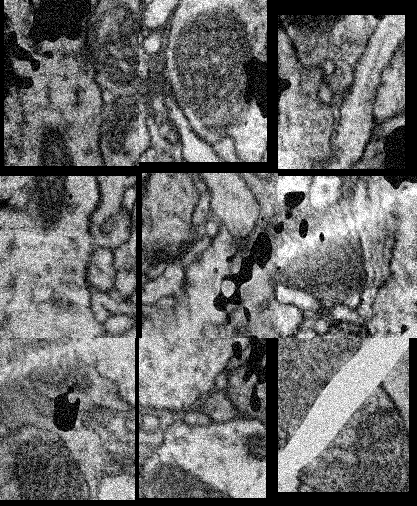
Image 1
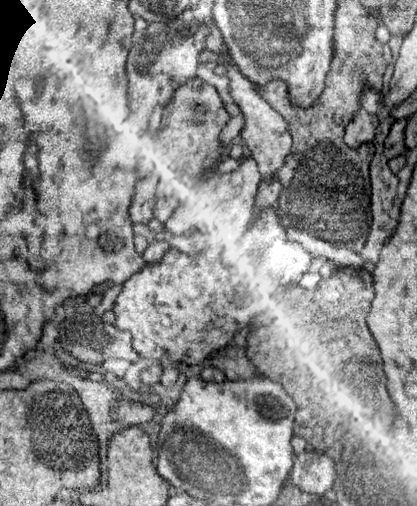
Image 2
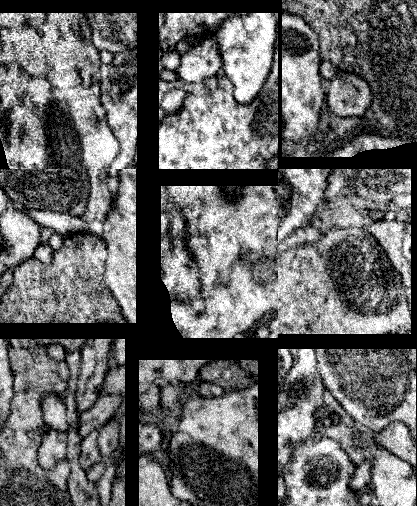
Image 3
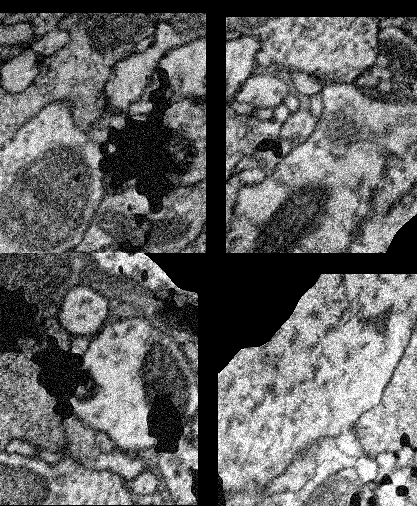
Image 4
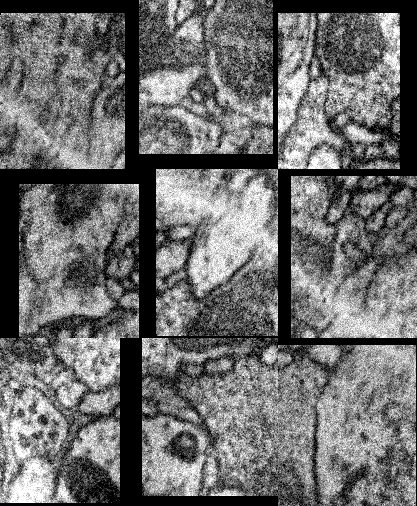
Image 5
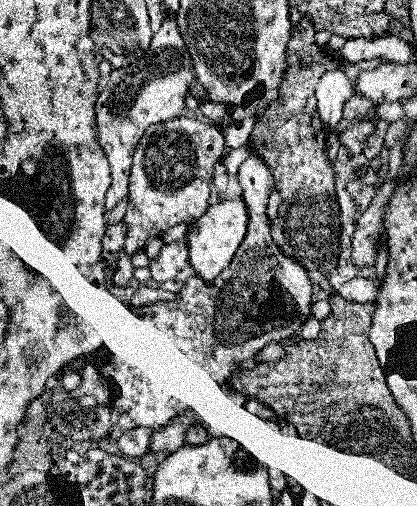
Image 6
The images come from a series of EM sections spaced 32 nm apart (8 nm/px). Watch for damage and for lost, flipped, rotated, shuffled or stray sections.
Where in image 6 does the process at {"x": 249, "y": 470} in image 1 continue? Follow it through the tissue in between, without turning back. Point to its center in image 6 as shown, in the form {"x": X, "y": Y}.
{"x": 215, "y": 498}

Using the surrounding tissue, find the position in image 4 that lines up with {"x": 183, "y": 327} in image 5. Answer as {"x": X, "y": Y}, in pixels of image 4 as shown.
{"x": 280, "y": 21}

